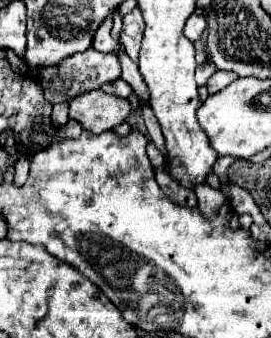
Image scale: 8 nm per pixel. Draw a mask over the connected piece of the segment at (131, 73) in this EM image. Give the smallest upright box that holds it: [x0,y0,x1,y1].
[120,53,148,105]

